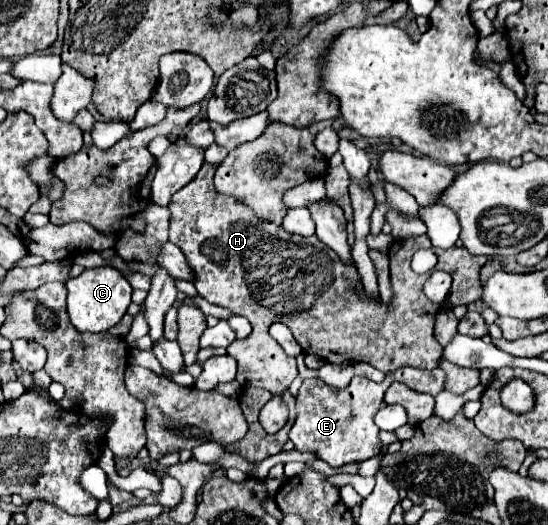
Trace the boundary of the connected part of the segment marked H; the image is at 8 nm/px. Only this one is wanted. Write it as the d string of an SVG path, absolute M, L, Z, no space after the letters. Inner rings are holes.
M204 163L192 183L174 193L170 203L170 241L182 249L190 267L196 273L196 289L198 293L220 307L228 307L236 315L246 317L252 323L252 333L246 339L234 341L228 347L228 355L238 361L236 381L242 387L262 387L276 395L276 385L290 385L296 379L296 359L288 357L284 349L268 335L268 327L276 321L284 323L294 339L304 347L304 353L314 353L328 363L344 363L344 361L364 361L374 365L376 369L390 373L400 367L418 367L418 369L434 369L438 367L438 359L442 355L442 345L434 339L434 317L444 305L436 305L426 299L422 287L430 273L416 275L410 269L410 259L418 249L432 249L430 239L426 235L408 237L394 243L394 251L390 253L390 275L394 287L394 305L386 307L380 301L368 299L364 287L360 283L360 275L352 265L344 265L340 257L318 241L316 235L302 237L288 233L286 229L260 221L252 209L248 209L242 201L230 195L222 195L214 189L214 173L216 165Z

